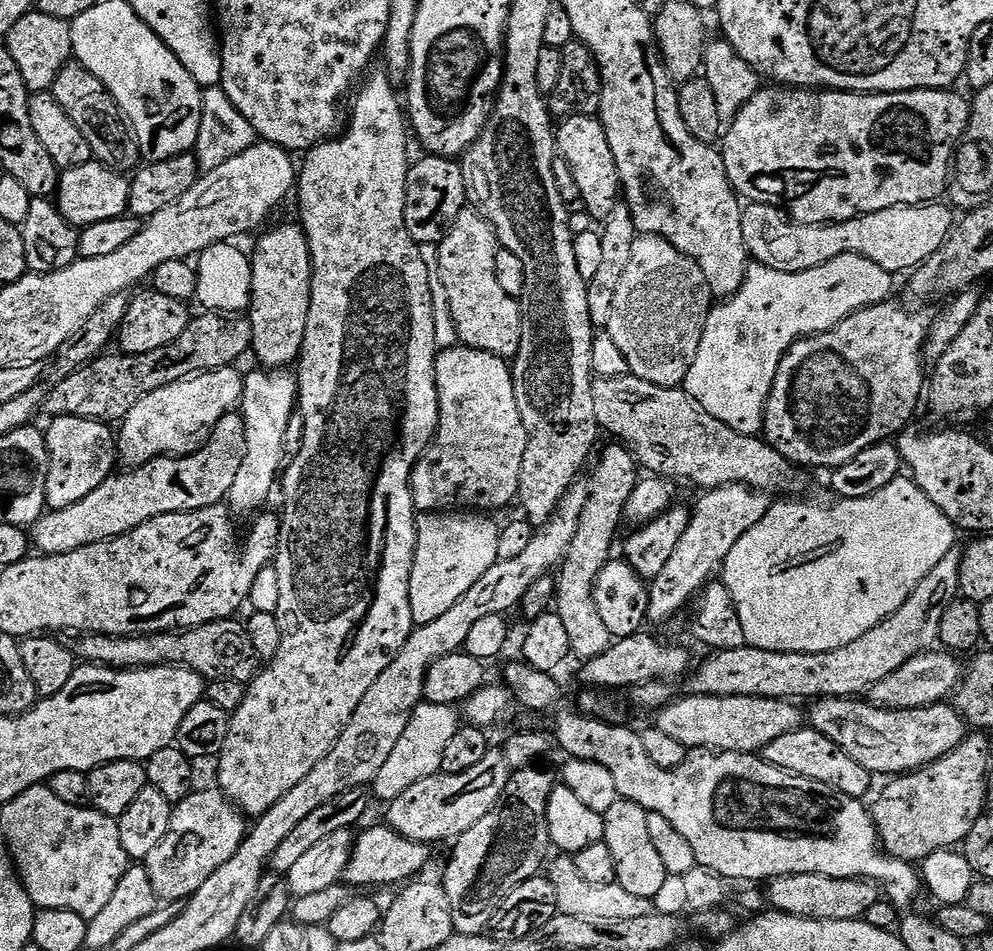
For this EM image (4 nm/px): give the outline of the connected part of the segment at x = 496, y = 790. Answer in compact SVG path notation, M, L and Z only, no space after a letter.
M490 750L482 762L463 774L439 771L435 776L422 778L422 782L414 782L410 790L402 790L391 797L387 827L419 844L437 846L443 840L454 842L466 834L470 826L482 822L482 818L486 818L486 814L490 814L490 810L499 804L509 775L510 769L503 751Z

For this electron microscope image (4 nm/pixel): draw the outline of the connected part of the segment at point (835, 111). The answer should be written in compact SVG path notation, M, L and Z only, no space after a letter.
M764 86L756 92L754 98L738 113L726 128L722 136L722 155L726 174L732 183L732 191L745 201L754 204L769 204L788 213L799 224L840 224L852 220L855 216L874 214L878 210L890 210L901 206L927 204L935 201L950 184L950 173L954 168L954 157L960 139L968 128L968 119L972 116L969 101L963 100L956 90L942 88L915 88L913 92L838 92L835 90L809 90L791 86Z

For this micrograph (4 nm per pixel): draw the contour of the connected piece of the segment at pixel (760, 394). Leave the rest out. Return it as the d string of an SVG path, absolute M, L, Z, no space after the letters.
M640 234L637 235L634 242L634 251L630 253L630 262L626 265L626 274L622 274L622 282L618 282L618 294L614 298L614 310L610 310L610 322L606 329L606 335L614 338L618 350L622 350L626 362L630 362L631 375L642 378L646 382L654 382L654 386L666 386L667 388L681 387L685 383L683 380L688 376L686 390L699 402L700 408L706 410L706 414L714 414L714 418L718 418L718 422L726 422L726 426L744 430L748 436L760 436L764 426L762 410L766 406L768 395L774 386L778 366L784 355L790 351L792 345L797 340L803 340L805 336L817 336L820 332L828 332L842 323L848 316L863 308L885 303L891 297L888 295L892 292L892 280L894 280L893 273L882 270L882 266L878 266L874 262L870 262L868 258L862 258L858 254L842 254L814 270L802 270L801 272L783 272L782 270L767 268L765 264L752 262L749 263L744 285L735 294L727 297L723 302L717 303L720 305L712 312L714 297L710 290L710 282L706 282L706 274L702 274L702 266L698 266L698 262L694 262L694 258L690 258L679 252L674 246L670 246L670 242L666 242L661 236Z

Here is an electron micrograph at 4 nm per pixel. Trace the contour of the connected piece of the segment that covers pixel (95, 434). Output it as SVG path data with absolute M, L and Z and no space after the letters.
M58 416L51 421L52 425L46 428L48 442L48 477L46 478L46 505L49 509L74 506L74 502L82 502L86 494L98 490L102 482L106 482L113 475L117 467L116 436L107 423L103 420L91 420L90 418L78 418L77 416Z

